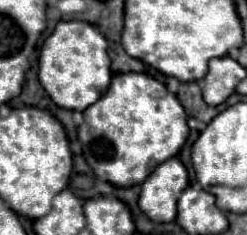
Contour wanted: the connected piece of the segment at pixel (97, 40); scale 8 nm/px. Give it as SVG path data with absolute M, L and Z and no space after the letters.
M60 21L54 33L42 45L38 77L58 107L84 111L98 101L102 93L106 93L112 79L106 37L98 31L98 27L86 21Z

